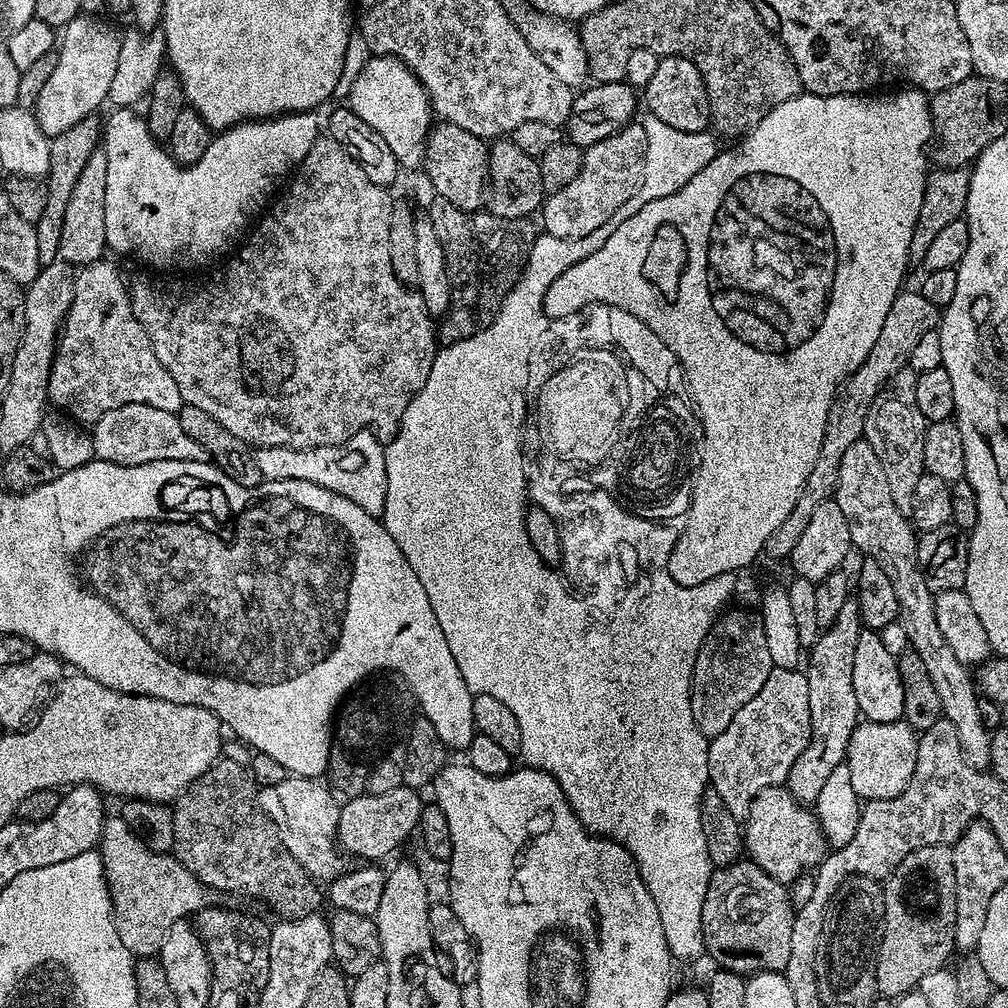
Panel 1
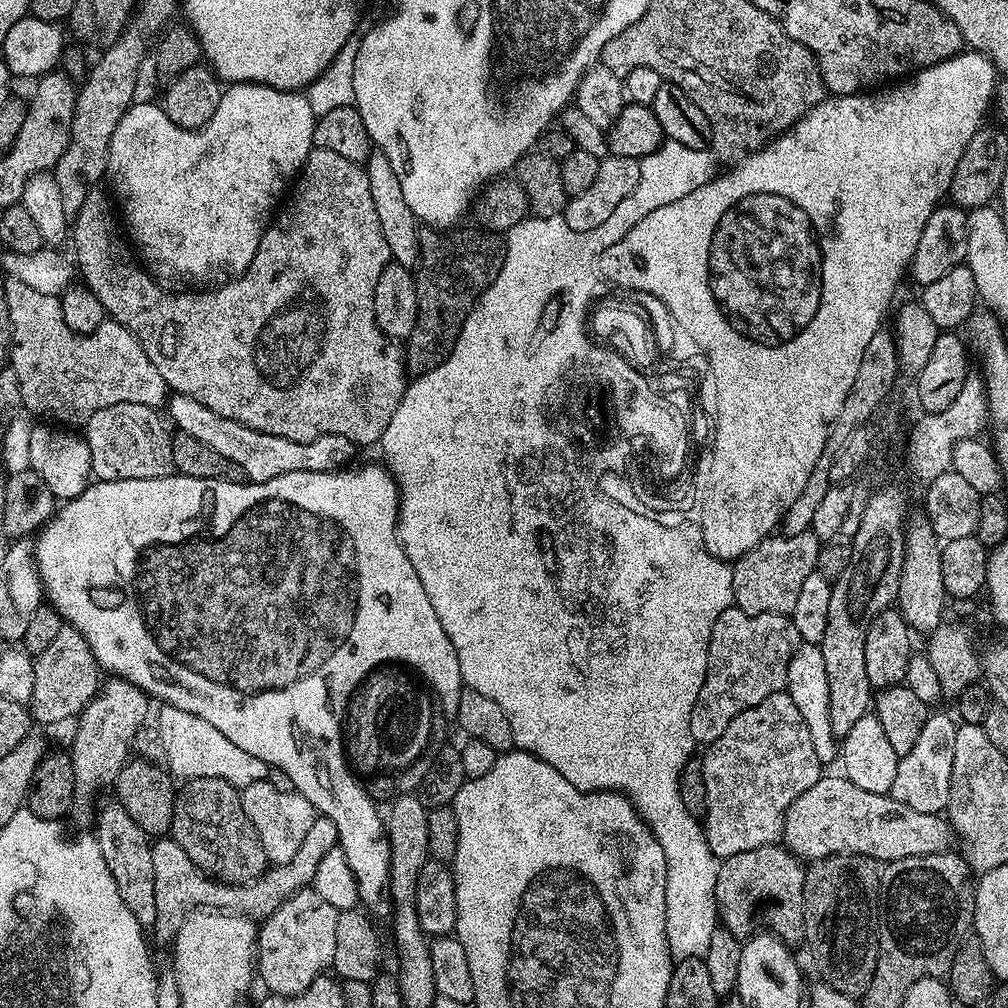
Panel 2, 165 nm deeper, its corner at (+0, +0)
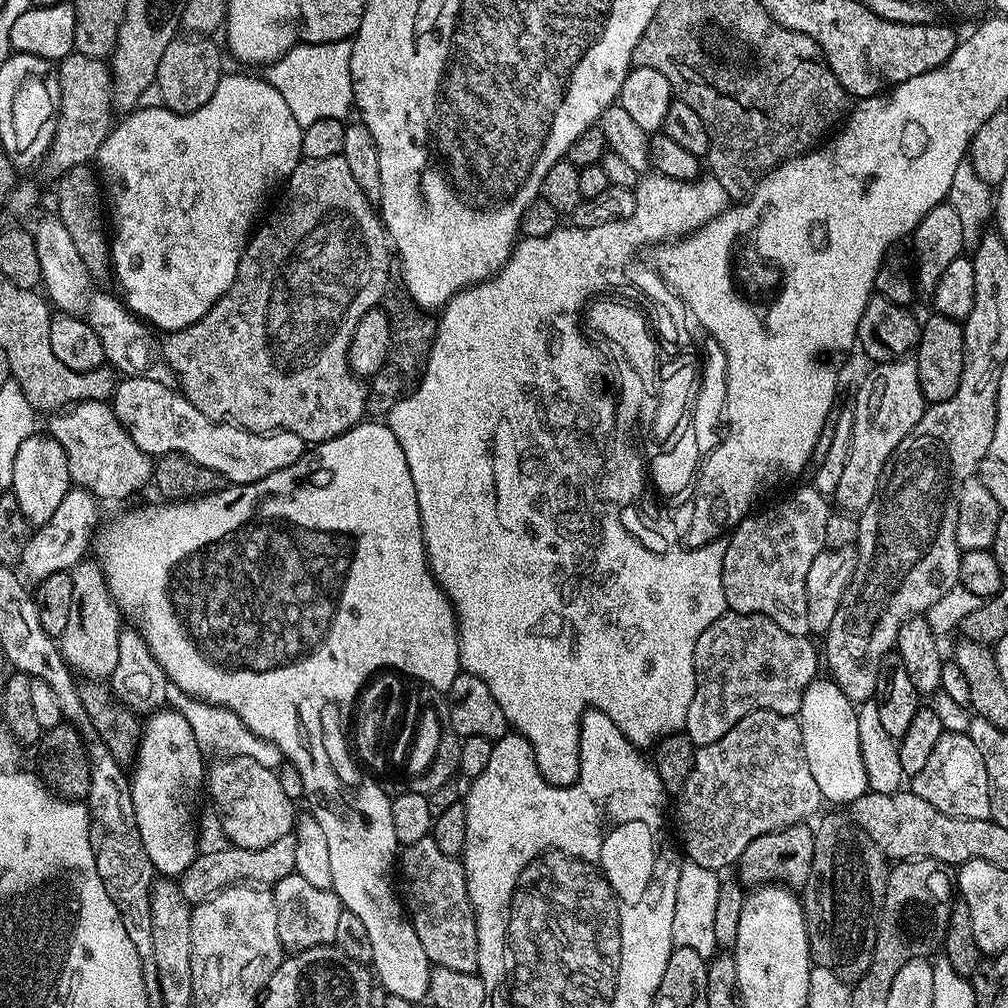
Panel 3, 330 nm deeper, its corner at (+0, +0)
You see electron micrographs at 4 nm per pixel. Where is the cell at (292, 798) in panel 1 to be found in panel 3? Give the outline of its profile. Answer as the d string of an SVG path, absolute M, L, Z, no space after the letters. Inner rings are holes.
M253 758L221 759L206 776L206 796L216 807L220 828L229 845L246 850L258 850L278 842L278 838L293 831L298 817L297 805L286 796L275 771L265 768Z

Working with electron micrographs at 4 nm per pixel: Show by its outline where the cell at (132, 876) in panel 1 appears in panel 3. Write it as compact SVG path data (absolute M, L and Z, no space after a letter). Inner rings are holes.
M289 834L278 838L278 842L258 850L223 846L224 848L218 849L217 852L201 851L196 860L190 862L190 866L178 878L179 895L185 896L189 905L195 906L237 884L245 882L253 886L276 884L282 878L286 878L286 874L296 871L295 842L295 835Z

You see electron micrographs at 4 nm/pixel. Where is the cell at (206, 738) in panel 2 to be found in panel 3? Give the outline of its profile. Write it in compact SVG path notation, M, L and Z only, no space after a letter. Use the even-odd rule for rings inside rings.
M169 683L164 704L171 711L182 714L182 718L186 718L190 730L194 730L194 738L198 742L201 752L205 754L215 753L218 758L229 756L253 758L254 762L259 762L272 771L278 769L284 761L281 751L273 743L258 738L258 734L254 734L246 726L246 722L242 722L242 718L238 718L238 714L234 714L217 704L194 698L190 694L186 694L186 690L182 690L176 684Z

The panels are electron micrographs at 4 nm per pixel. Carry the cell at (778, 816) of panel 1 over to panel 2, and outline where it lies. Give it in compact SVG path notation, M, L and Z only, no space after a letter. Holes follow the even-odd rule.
M824 774L814 786L804 794L798 795L798 798L784 812L782 843L793 856L804 862L815 862L827 856L841 854L868 856L877 862L891 862L911 856L949 851L954 844L954 833L951 824L943 815L910 810L910 806L898 802L891 794L871 792L862 790L862 786L854 786L854 782L850 782L843 774L837 774L837 776Z

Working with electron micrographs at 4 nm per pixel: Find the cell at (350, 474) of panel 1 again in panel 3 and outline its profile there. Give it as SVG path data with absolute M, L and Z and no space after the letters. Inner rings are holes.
M129 376L121 379L116 385L115 392L113 392L110 397L110 403L112 405L112 412L118 418L118 422L127 428L130 438L134 438L138 450L142 450L147 456L153 458L170 455L185 456L188 460L198 462L198 466L206 466L210 470L222 474L228 484L253 484L254 482L258 482L262 478L266 478L270 474L274 474L286 466L294 466L294 462L298 462L298 458L304 455L306 451L306 441L302 438L298 438L298 434L294 434L293 432L251 432L245 428L239 428L237 424L219 424L218 422L214 422L210 418L206 418L206 414L202 414L202 410L195 408L195 406L193 406L183 394L177 391L175 387L168 387L160 382L151 381L148 377Z

